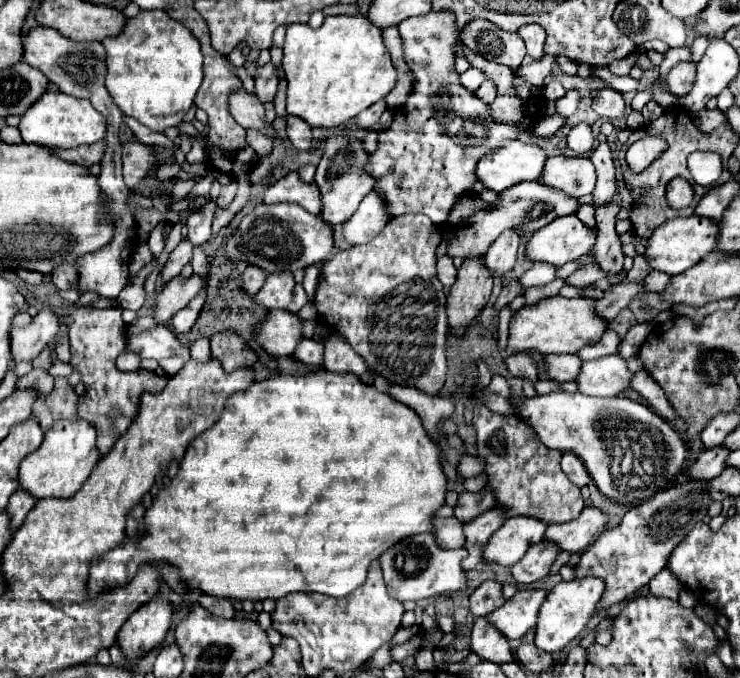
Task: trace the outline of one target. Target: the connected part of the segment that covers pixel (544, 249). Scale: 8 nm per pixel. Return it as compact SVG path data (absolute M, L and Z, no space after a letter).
M576 215L558 217L530 237L526 243L526 257L530 261L562 267L590 253L596 235L598 231L588 229Z

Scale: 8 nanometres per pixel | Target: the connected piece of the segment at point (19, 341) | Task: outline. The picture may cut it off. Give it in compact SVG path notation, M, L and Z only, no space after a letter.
M42 309L32 319L28 327L10 327L10 353L12 359L18 361L32 361L40 355L40 351L50 345L58 335L60 319L50 311Z

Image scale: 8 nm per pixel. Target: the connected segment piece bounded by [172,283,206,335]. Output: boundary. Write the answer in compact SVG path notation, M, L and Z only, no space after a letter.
M204 283L204 287L200 289L200 293L194 297L194 301L190 301L188 307L184 307L182 311L178 311L178 313L172 317L172 329L174 329L178 335L186 335L186 333L192 329L192 325L196 323L202 307L204 307L204 303L206 303L206 283Z

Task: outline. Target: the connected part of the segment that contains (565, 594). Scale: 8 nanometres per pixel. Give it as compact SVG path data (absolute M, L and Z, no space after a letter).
M584 577L584 579L558 583L546 595L542 609L538 611L538 625L534 627L534 645L538 645L538 649L544 649L548 653L562 651L574 637L580 635L588 619L594 615L596 603L600 601L602 591L604 591L604 581L596 577Z

